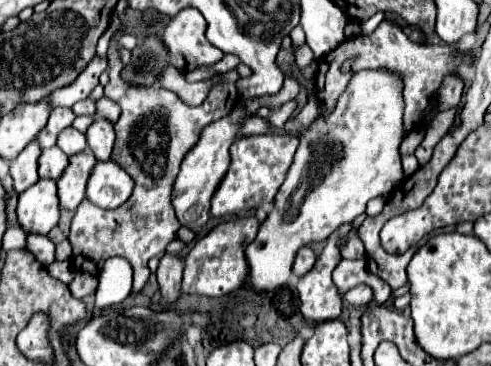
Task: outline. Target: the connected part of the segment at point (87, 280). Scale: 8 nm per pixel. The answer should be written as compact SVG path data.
M77 273L75 279L73 279L67 287L69 287L69 291L71 291L75 297L83 299L85 295L95 293L95 289L97 289L97 277L93 277L93 275L89 275L89 273Z

